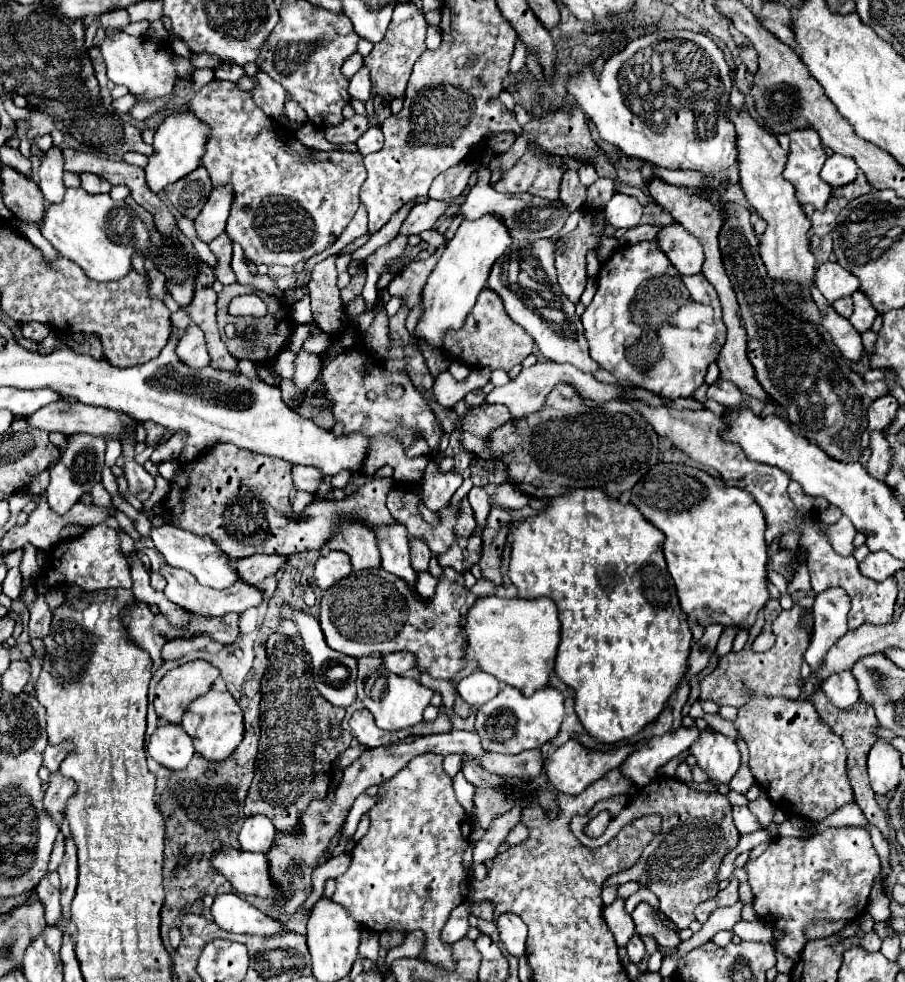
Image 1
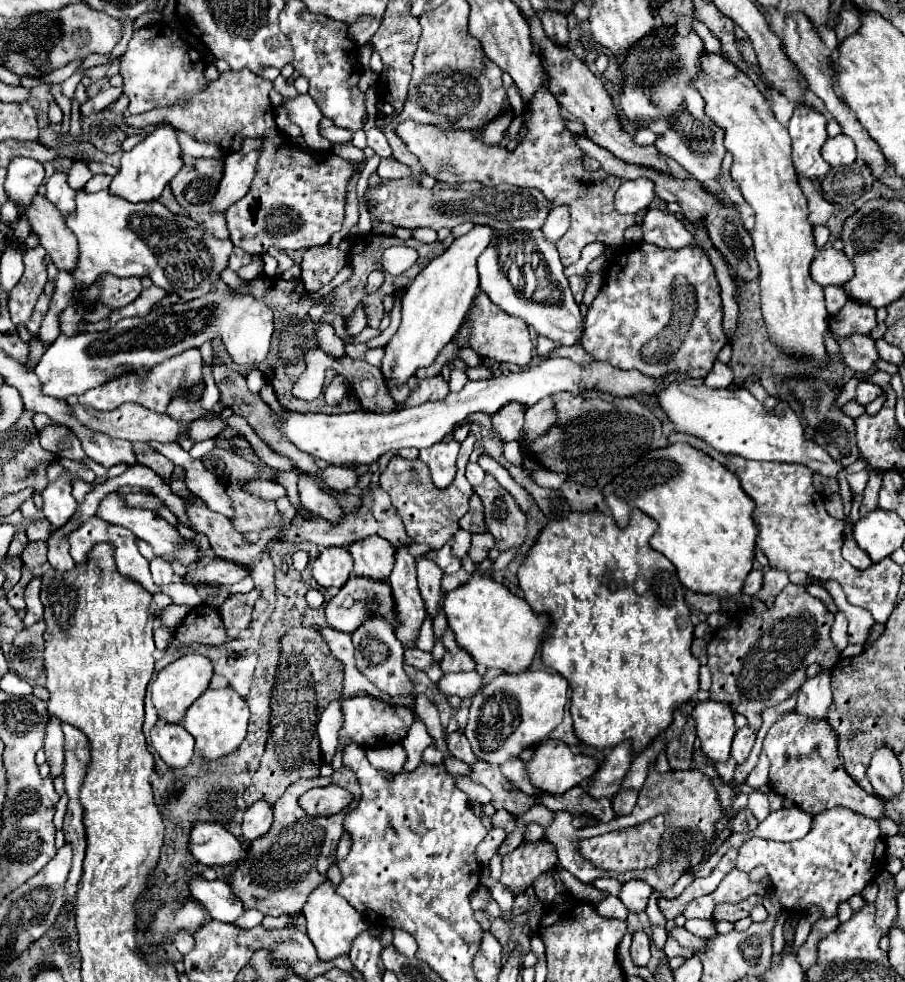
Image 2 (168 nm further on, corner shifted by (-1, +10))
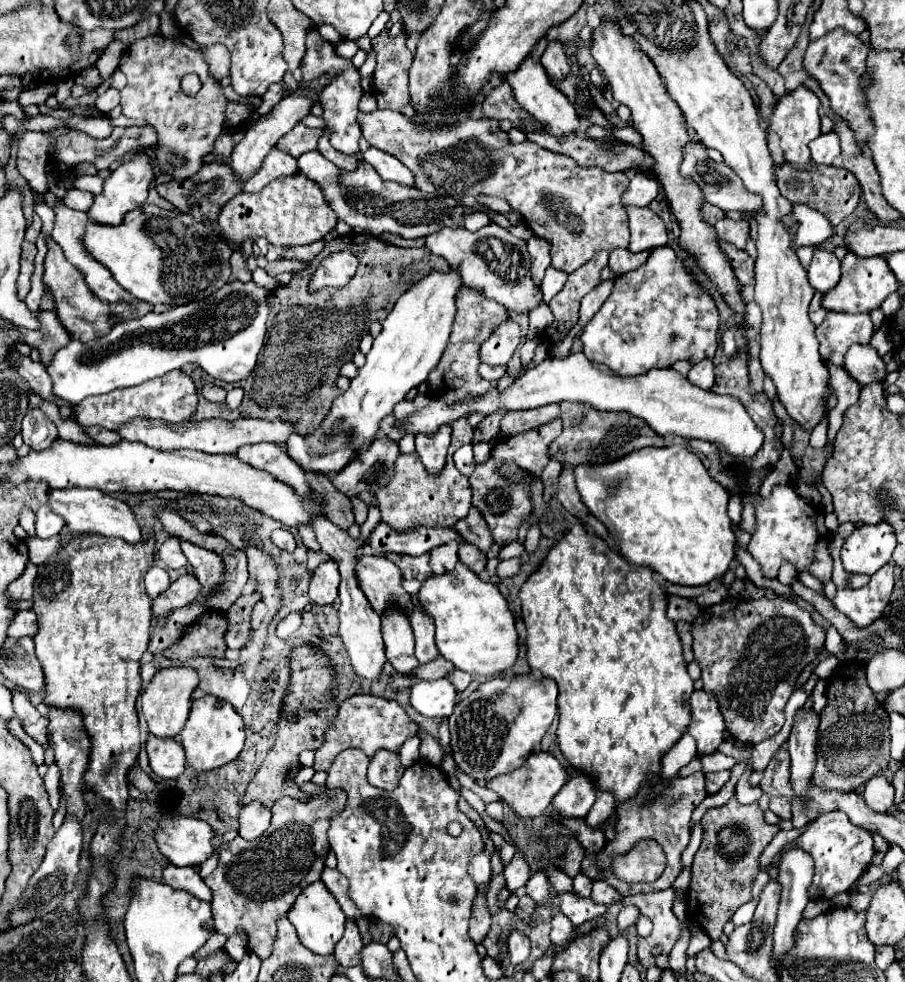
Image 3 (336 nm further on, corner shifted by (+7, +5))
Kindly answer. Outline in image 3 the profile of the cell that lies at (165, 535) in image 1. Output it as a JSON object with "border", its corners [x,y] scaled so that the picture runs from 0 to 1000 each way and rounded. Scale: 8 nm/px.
{"border":[[[87,496],[54,498],[52,504],[54,504],[52,514],[56,516],[59,522],[70,526],[72,537],[78,543],[109,543],[109,545],[136,547],[140,553],[156,551],[156,539],[151,535],[149,524],[145,522],[145,518],[136,510],[131,510],[109,498],[87,498]]]}

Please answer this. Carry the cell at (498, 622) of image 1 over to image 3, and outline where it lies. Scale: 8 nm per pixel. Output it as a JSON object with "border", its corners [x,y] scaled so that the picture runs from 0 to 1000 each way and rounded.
{"border":[[[505,573],[501,581],[472,588],[461,610],[467,622],[478,628],[485,665],[503,675],[505,681],[540,691],[569,675],[573,663],[569,630],[547,594],[531,592],[518,577]]]}

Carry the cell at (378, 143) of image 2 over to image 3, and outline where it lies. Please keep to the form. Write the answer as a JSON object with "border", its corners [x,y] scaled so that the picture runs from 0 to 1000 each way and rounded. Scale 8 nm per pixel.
{"border":[[[410,150],[408,154],[401,156],[403,164],[410,166],[414,170],[414,174],[428,184],[436,184],[436,186],[443,186],[443,188],[452,188],[456,190],[459,188],[459,178],[454,178],[454,174],[436,160],[428,158],[425,154],[419,154],[414,150]]]}

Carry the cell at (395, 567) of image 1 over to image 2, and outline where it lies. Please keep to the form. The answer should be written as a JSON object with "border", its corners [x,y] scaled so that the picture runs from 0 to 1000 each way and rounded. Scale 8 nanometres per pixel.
{"border":[[[450,556],[439,558],[436,576],[430,587],[434,605],[436,605],[436,621],[441,621],[441,637],[436,637],[436,646],[443,656],[450,660],[461,652],[463,640],[470,629],[467,609],[461,599],[459,587],[459,568],[452,564]]]}

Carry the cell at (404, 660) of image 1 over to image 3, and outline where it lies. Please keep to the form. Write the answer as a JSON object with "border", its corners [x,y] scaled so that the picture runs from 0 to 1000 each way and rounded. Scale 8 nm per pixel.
{"border":[[[481,671],[481,673],[476,673],[476,675],[472,675],[472,677],[465,677],[463,679],[463,683],[459,685],[459,689],[461,691],[487,691],[487,689],[492,689],[492,687],[496,687],[498,683],[503,683],[503,677],[498,675],[498,673],[494,673],[494,671]]]}

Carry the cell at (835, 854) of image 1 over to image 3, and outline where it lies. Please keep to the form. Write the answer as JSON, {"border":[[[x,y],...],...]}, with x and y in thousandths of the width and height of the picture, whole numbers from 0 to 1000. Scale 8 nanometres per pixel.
{"border":[[[931,826],[912,828],[898,838],[894,838],[890,848],[870,863],[876,860],[887,863],[887,867],[896,869],[901,875],[901,893],[894,907],[894,915],[918,915],[925,909],[938,907],[938,903],[958,887],[965,877],[965,871],[969,869],[962,848],[958,844],[945,842]]]}

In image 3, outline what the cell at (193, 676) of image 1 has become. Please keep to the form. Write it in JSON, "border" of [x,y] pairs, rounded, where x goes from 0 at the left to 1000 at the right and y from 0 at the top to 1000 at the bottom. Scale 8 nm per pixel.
{"border":[[[207,679],[176,681],[169,687],[169,691],[160,698],[160,702],[156,706],[156,722],[162,732],[167,748],[173,748],[173,751],[196,751],[198,748],[198,744],[202,742],[202,738],[207,734],[209,720],[211,720],[209,710],[215,704],[218,696],[220,696],[220,689],[215,687],[215,683],[211,683]]]}

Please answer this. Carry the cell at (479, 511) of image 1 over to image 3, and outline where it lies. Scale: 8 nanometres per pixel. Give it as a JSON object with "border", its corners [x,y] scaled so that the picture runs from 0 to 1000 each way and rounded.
{"border":[[[512,453],[503,459],[501,463],[503,476],[512,482],[512,484],[520,484],[520,480],[525,478],[525,467],[523,467],[523,455],[520,453]]]}

